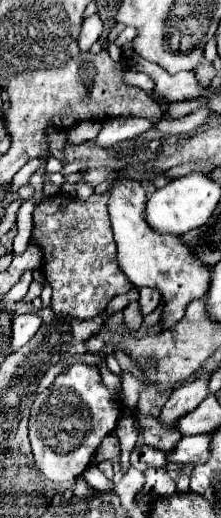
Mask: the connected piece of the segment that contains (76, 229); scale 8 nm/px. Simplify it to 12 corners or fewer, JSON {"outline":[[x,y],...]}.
{"outline":[[108,191],[32,213],[56,315],[92,319],[132,289]]}

